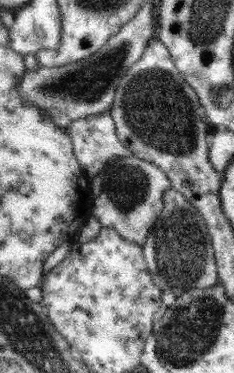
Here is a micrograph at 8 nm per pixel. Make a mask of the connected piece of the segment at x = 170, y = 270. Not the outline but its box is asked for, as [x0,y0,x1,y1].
[142,188,218,298]

